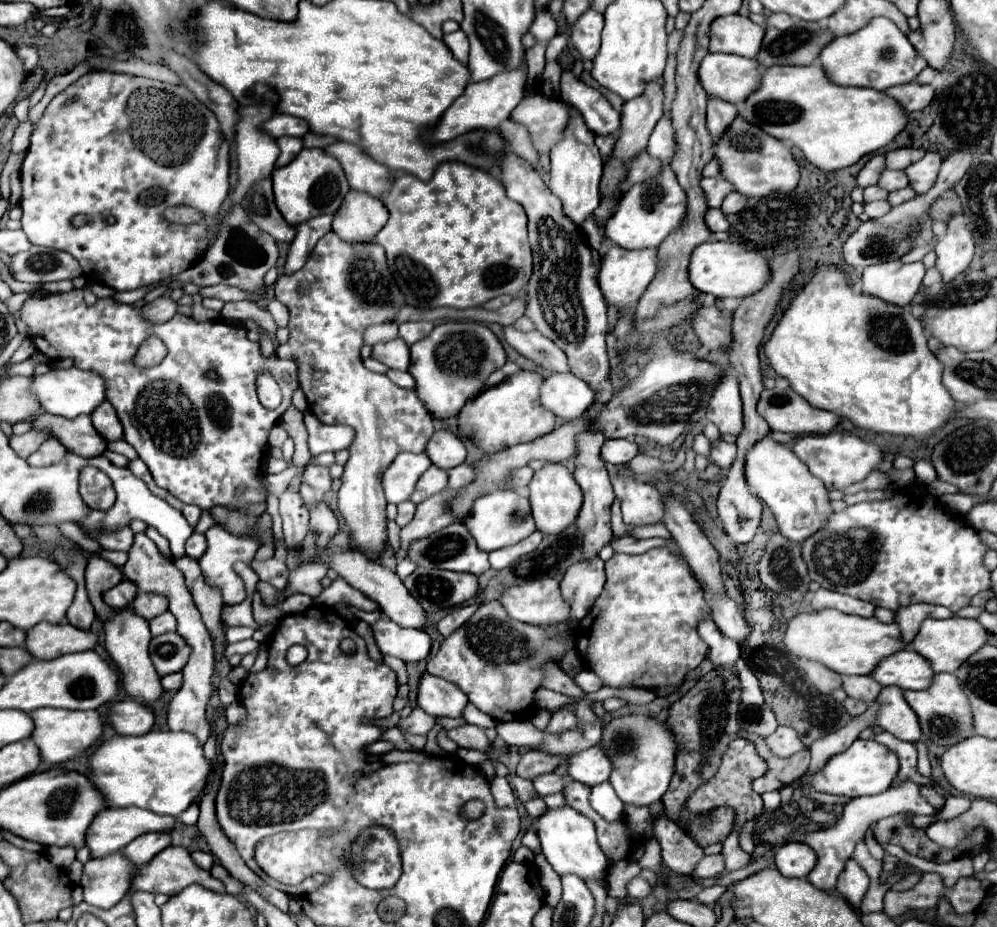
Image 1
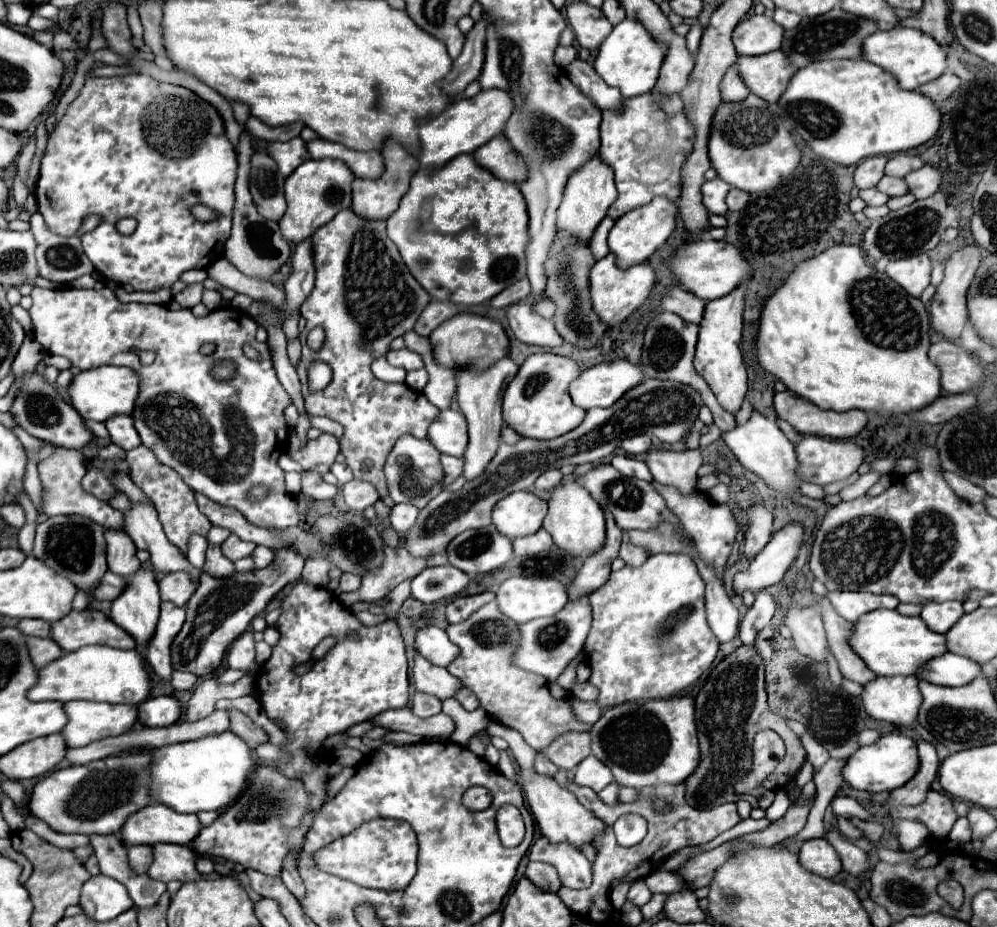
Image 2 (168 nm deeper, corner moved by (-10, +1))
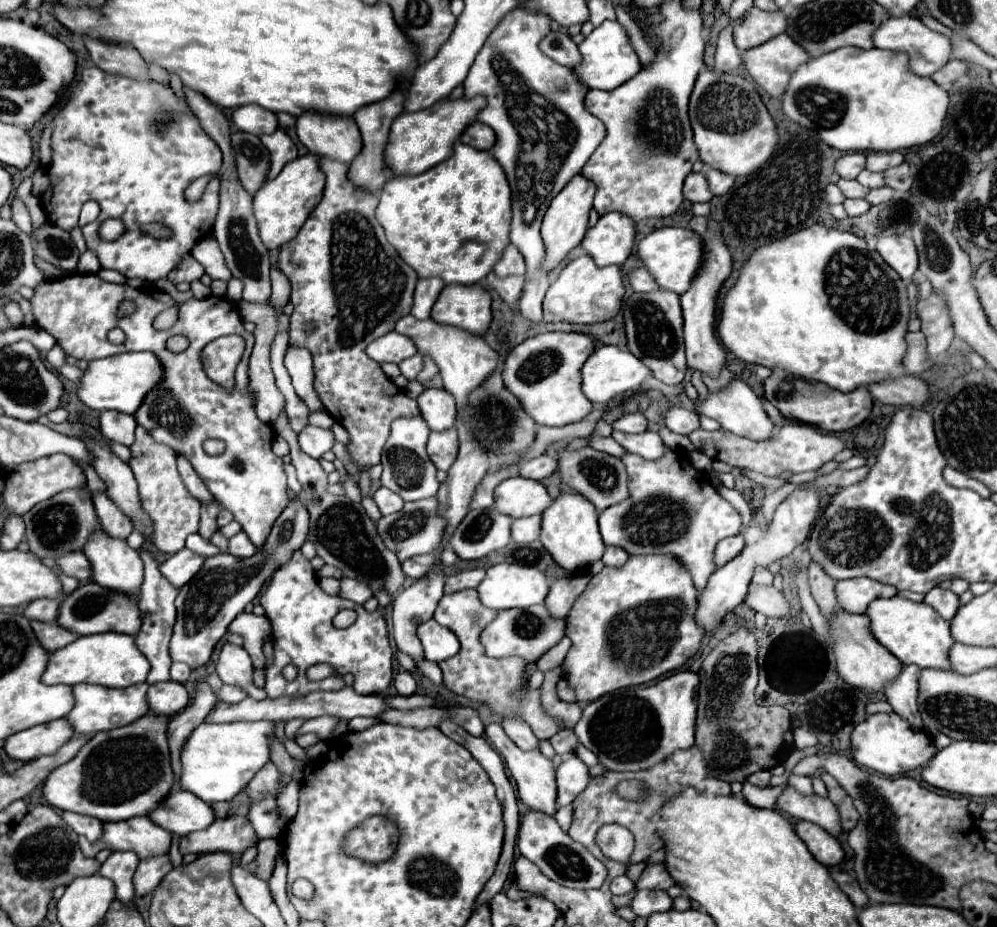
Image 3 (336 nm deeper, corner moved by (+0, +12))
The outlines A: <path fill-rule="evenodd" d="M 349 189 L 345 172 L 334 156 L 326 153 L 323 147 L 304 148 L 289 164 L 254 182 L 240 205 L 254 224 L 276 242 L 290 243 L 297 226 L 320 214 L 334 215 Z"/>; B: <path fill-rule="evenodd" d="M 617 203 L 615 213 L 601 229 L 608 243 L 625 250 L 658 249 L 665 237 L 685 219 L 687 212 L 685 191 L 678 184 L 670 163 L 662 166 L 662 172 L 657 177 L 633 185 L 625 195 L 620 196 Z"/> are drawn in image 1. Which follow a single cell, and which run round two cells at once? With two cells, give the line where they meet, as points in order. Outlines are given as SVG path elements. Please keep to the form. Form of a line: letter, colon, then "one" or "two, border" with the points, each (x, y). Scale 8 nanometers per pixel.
A: two, border (272, 175), (271, 188), (276, 208), (280, 215), (290, 225), (295, 227)
B: one

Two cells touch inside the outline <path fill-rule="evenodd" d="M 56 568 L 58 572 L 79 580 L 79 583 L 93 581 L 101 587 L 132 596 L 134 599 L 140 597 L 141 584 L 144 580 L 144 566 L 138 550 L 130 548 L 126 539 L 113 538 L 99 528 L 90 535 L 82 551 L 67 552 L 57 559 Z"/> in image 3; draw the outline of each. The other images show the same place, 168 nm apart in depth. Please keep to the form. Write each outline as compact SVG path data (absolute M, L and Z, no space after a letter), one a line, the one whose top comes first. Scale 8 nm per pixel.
M99 528L90 535L90 539L82 551L91 568L90 581L100 584L101 587L126 594L126 596L132 596L134 599L140 597L141 584L144 580L144 566L138 550L130 548L126 539L113 538Z
M83 551L67 552L57 559L56 568L58 572L86 583L91 579L91 568Z

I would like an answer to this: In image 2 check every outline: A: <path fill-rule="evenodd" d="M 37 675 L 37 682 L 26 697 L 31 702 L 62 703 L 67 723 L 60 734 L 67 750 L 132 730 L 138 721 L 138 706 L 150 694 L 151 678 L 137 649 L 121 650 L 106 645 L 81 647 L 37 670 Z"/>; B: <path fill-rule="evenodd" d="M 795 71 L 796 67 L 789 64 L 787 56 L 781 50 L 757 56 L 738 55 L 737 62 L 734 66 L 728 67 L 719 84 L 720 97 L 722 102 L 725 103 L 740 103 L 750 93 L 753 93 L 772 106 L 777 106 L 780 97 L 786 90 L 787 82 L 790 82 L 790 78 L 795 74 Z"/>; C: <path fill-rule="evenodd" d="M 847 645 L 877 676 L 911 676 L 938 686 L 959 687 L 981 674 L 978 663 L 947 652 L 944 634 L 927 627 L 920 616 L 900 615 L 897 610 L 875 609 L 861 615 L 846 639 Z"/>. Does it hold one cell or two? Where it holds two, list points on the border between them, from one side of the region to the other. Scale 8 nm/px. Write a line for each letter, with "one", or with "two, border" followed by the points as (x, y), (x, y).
A: two, border (62, 703), (76, 699), (113, 704), (134, 704), (137, 706)
B: two, border (734, 65), (734, 69), (750, 92)
C: two, border (946, 652), (925, 661), (916, 670), (916, 675)

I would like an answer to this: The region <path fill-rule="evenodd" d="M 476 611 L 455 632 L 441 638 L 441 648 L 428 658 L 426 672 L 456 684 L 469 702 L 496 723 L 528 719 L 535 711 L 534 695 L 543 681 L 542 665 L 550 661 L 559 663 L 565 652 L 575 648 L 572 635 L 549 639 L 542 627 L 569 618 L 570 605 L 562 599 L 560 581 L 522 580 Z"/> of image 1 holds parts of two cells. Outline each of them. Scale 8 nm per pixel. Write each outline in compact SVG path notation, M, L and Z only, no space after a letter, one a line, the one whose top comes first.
M555 578L522 580L521 584L502 590L498 602L510 620L540 627L566 621L570 614L570 605L562 599L560 581Z
M498 599L481 604L476 611L455 632L441 638L441 648L433 657L428 658L426 672L456 684L465 693L469 702L472 702L481 712L489 714L496 723L528 719L535 711L534 695L543 681L542 665L550 661L559 663L565 652L575 648L574 639L572 635L549 639L543 627L510 620Z

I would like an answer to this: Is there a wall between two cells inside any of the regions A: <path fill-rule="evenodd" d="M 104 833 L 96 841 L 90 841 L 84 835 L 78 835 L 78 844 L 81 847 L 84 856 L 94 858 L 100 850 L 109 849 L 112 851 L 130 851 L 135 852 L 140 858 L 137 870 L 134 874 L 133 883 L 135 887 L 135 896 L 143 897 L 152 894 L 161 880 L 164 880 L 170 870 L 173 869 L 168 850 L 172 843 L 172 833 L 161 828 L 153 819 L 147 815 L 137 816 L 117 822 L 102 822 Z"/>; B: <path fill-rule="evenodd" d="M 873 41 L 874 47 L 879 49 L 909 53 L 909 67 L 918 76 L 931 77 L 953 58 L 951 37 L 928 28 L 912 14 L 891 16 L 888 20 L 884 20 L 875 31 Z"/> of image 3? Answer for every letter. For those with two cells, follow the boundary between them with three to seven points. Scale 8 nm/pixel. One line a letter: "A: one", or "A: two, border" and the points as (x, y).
A: two, border (167, 853), (154, 854), (140, 859)
B: one

